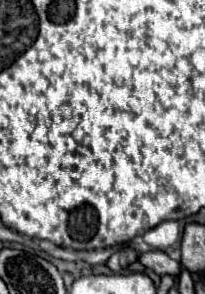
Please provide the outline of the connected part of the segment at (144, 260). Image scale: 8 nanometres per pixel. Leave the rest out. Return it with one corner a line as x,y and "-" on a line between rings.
150,250
150,252
144,252
138,256
138,262
142,266
146,266
148,270
164,276
164,274
170,274
170,276
178,276
180,274
180,264
176,260
172,260
166,252
162,250

